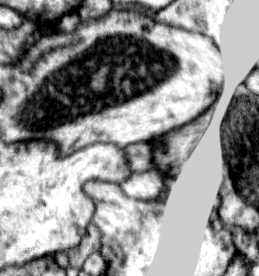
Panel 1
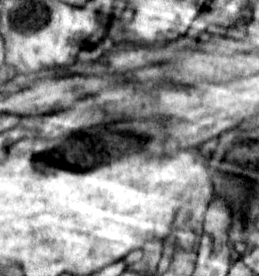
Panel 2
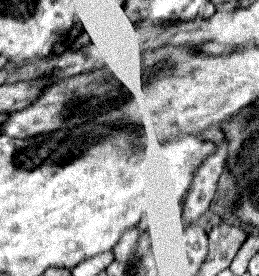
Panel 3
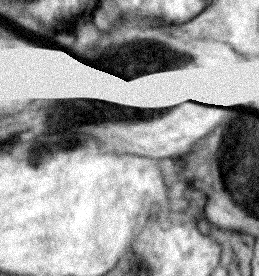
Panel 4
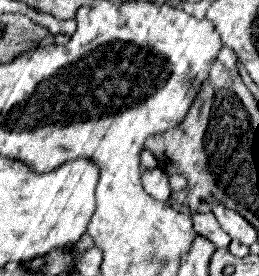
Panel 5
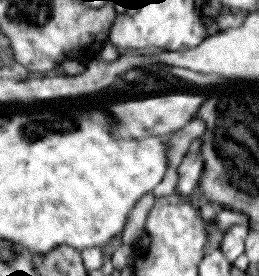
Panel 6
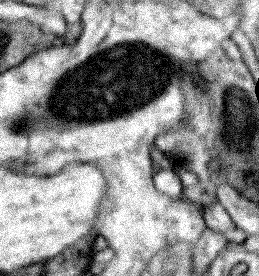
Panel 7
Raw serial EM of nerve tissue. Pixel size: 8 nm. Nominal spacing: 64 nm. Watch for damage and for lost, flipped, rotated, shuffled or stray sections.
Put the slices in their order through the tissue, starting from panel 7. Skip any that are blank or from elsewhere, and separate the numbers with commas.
7, 5, 1, 4, 6, 3, 2

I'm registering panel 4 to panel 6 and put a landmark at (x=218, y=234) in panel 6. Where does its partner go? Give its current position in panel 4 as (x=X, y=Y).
(x=224, y=253)

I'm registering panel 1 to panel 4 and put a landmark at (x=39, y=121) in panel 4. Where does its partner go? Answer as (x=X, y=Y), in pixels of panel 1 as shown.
(x=25, y=117)

